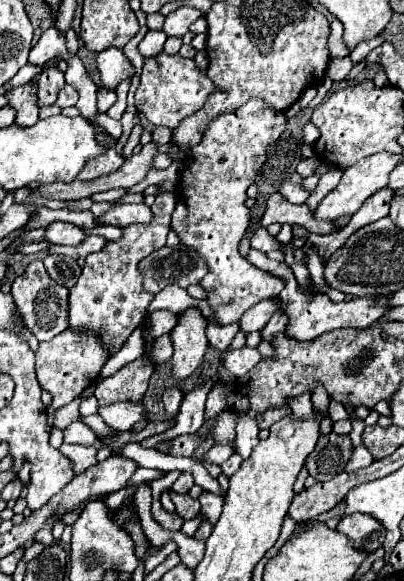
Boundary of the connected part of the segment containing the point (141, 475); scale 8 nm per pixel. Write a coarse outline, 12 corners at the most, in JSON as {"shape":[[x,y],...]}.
{"shape":[[137,469],[127,485],[141,485],[161,479],[163,471]]}

